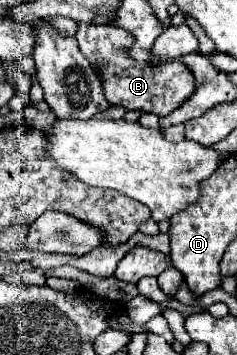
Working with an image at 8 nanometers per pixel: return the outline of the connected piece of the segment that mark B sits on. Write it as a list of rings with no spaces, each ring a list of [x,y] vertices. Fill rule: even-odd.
[[[79,23],[79,31],[75,37],[87,61],[95,61],[95,65],[97,61],[101,63],[103,91],[105,91],[105,99],[111,105],[121,105],[127,109],[143,109],[147,113],[151,111],[161,117],[173,111],[173,107],[179,107],[193,93],[195,79],[191,69],[187,69],[187,65],[179,61],[171,61],[171,63],[163,63],[161,67],[153,67],[151,63],[143,63],[129,57],[127,46],[133,44],[134,38],[125,29],[113,25]]]

